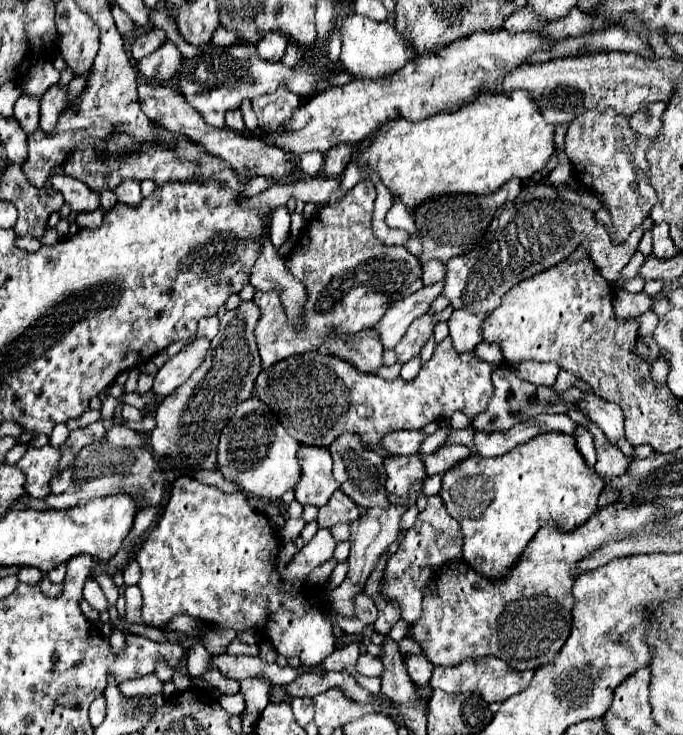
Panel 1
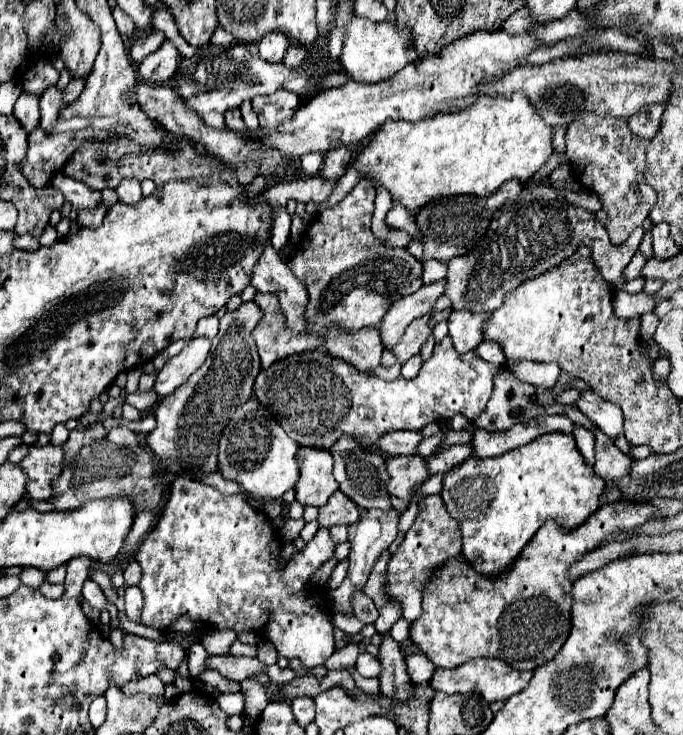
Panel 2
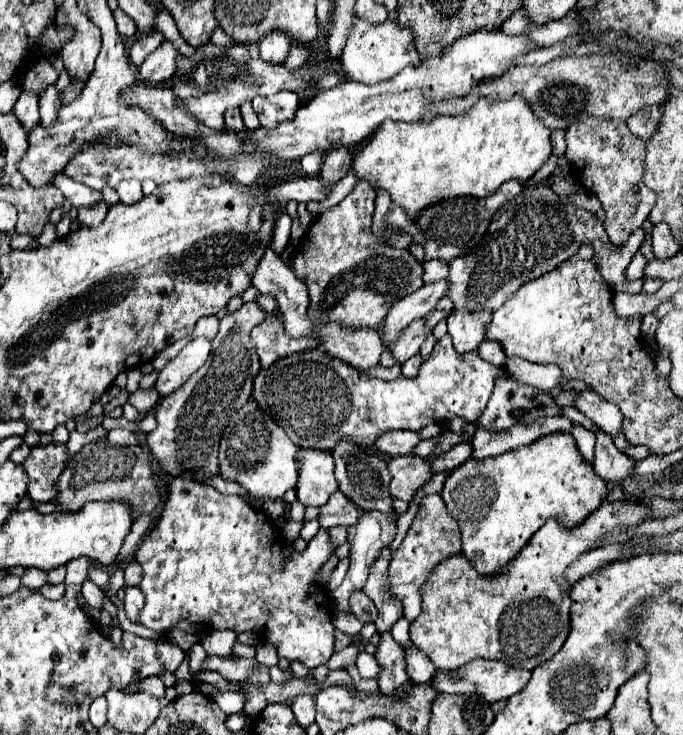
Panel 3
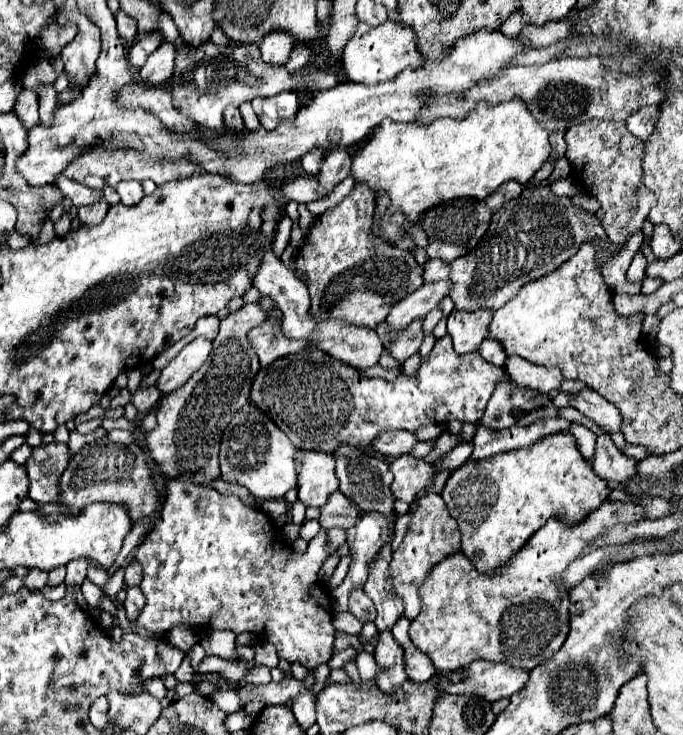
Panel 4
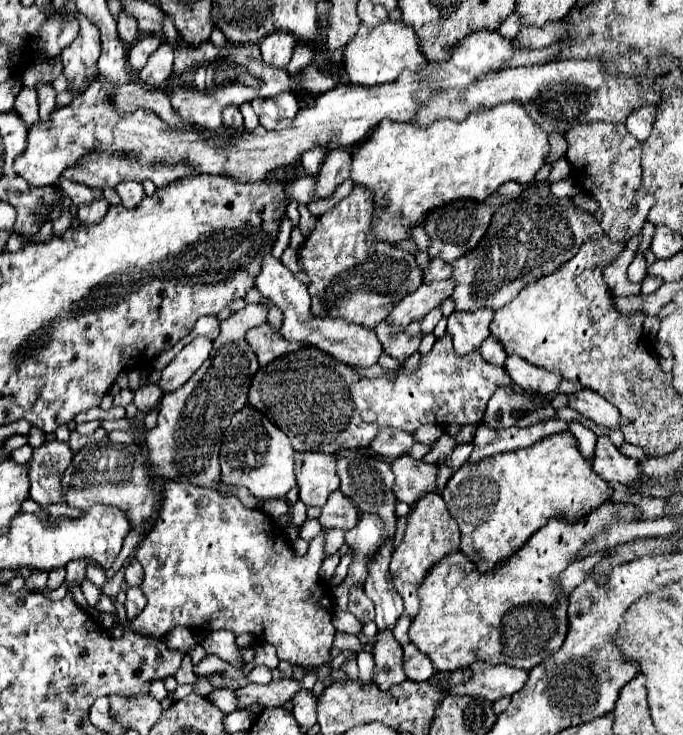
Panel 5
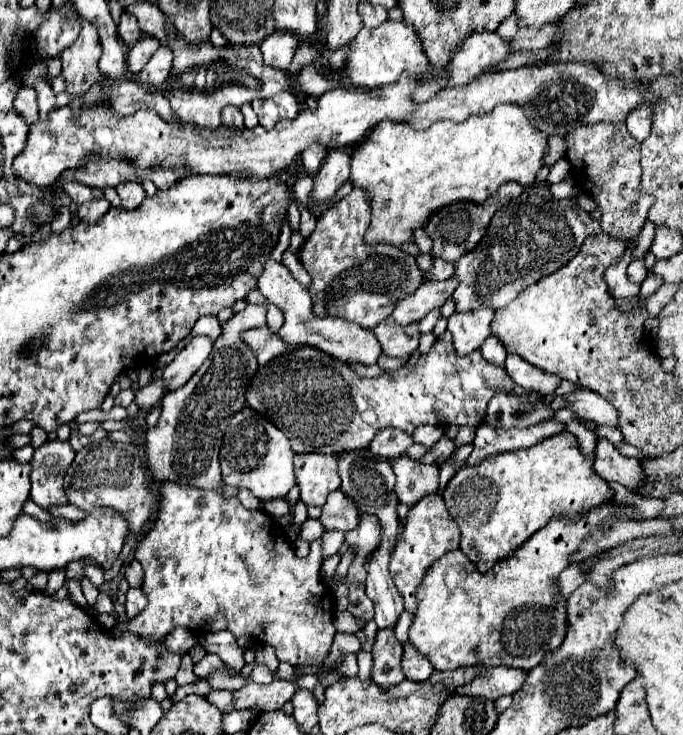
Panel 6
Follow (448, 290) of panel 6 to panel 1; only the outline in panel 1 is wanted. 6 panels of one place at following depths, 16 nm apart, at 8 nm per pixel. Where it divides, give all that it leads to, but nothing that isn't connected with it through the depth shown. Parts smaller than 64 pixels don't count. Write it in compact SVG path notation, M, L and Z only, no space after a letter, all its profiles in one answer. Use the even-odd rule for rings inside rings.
M444 282L424 286L418 292L414 292L412 296L406 296L404 300L396 302L384 314L384 320L380 320L376 330L378 330L380 340L386 350L392 350L398 344L398 340L404 336L406 328L412 324L414 318L424 316L430 310L432 302L442 294L442 286L444 286Z

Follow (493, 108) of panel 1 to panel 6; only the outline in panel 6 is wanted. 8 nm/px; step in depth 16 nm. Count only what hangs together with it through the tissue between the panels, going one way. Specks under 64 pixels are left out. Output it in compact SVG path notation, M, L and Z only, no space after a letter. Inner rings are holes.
M500 104L496 106L490 114L482 114L482 116L470 116L466 122L452 122L452 120L440 120L440 122L434 122L430 128L426 130L414 130L410 128L408 124L392 124L392 120L380 120L380 124L376 124L376 128L370 132L370 136L360 142L360 146L354 150L352 154L352 174L350 174L350 182L354 188L360 188L368 194L368 202L372 206L372 218L370 218L370 226L368 226L368 234L364 236L366 244L392 244L392 246L402 246L406 242L410 242L414 238L414 230L416 228L424 228L424 224L428 224L428 216L432 216L432 212L438 212L440 208L444 206L450 206L454 202L474 202L474 204L484 204L490 196L496 194L498 186L500 184L506 184L506 182L518 182L520 186L530 186L534 184L536 180L536 174L540 172L542 168L542 156L546 152L546 134L544 132L538 132L530 120L526 118L524 110L518 108L516 104Z

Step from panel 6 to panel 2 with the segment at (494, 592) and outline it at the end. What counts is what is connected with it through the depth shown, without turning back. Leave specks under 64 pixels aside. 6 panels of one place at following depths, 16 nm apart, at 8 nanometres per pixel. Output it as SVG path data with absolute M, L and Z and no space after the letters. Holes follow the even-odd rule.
M602 504L584 524L574 530L564 530L554 520L548 520L532 536L532 540L512 562L512 568L504 572L504 576L480 576L472 566L468 566L464 556L446 560L444 564L440 564L440 568L434 568L432 576L422 588L422 616L410 626L412 642L434 662L436 668L458 668L472 658L498 658L518 670L534 670L536 666L552 660L570 634L572 582L566 576L570 564L586 552L604 544L614 532L630 532L640 528L644 522L654 518L652 510L654 508L646 504Z

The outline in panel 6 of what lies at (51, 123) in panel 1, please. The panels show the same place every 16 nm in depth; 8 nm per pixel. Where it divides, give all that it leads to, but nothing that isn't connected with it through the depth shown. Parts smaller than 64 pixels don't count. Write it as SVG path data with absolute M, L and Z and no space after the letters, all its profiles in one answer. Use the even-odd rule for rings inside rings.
M36 80L34 90L38 94L38 106L40 106L40 118L46 118L48 112L54 108L54 92L52 86L46 80Z

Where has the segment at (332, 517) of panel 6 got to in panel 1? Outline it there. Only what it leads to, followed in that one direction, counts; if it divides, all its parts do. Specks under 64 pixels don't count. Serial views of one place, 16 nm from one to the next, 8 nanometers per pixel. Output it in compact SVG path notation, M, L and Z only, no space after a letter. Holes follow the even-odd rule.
M338 490L336 494L332 494L328 504L320 508L318 526L320 528L332 528L334 524L340 524L340 522L350 524L350 522L356 522L358 518L360 518L358 506L348 496L344 496L344 492Z

